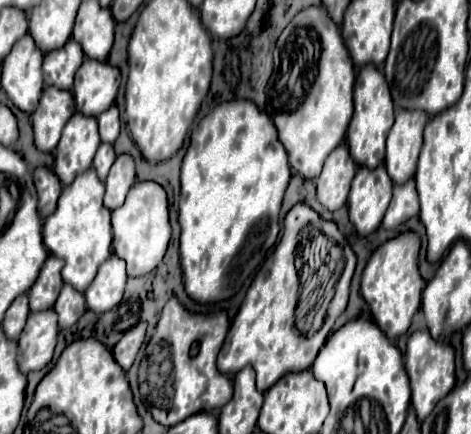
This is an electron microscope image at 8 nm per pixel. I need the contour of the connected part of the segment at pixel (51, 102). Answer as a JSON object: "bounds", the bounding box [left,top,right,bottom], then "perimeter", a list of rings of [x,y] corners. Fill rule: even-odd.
{"bounds":[31,87,75,151],"perimeter":[[[45,87],[41,101],[31,115],[33,131],[35,131],[35,145],[39,151],[53,151],[61,137],[61,129],[67,119],[75,113],[73,109],[73,95],[65,89]]]}

